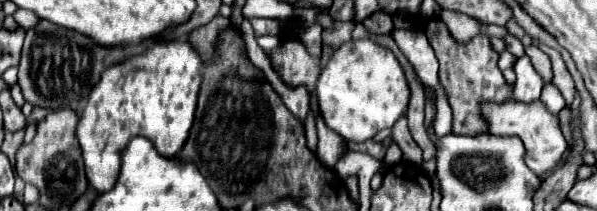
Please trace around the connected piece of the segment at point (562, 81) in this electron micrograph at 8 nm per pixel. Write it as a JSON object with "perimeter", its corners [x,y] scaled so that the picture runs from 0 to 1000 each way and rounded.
{"perimeter":[[[906,209],[906,237],[923,275],[923,303],[926,303],[926,398],[936,417],[936,436],[943,445],[943,464],[946,464],[946,493],[950,502],[956,502],[956,483],[960,483],[960,464],[963,464],[963,408],[960,408],[960,379],[956,379],[956,351],[950,341],[950,322],[946,322],[946,294],[943,294],[943,275],[940,275],[940,256],[933,246],[933,237],[926,237],[926,227],[916,227],[916,218],[910,218]]]}

